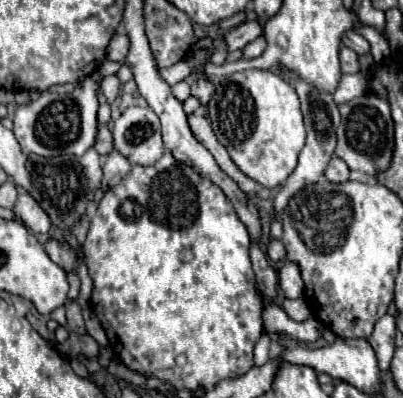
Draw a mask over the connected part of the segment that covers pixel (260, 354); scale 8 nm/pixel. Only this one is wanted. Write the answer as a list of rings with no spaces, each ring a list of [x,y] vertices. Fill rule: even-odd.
[[[264,334],[254,346],[254,366],[262,366],[262,364],[266,364],[270,360],[268,350],[270,350],[270,338]]]

